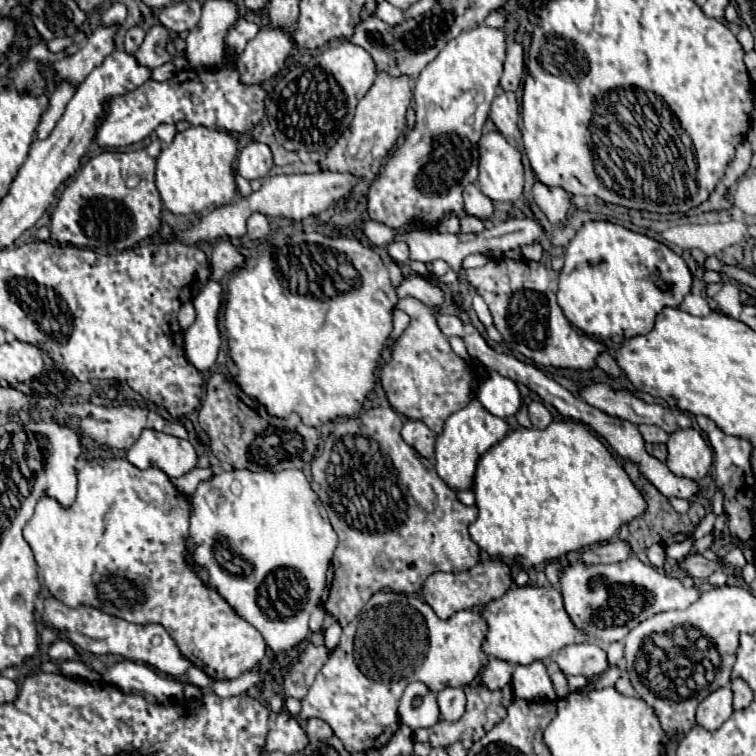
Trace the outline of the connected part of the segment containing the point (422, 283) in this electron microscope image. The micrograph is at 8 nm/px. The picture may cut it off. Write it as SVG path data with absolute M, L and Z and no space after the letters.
M422 275L404 277L402 283L396 287L396 293L400 299L414 297L414 299L422 301L424 305L436 305L438 307L444 303L444 291L440 289L440 285L430 281L428 277L422 277Z

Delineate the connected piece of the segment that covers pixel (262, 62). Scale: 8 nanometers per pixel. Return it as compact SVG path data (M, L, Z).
M264 27L234 65L244 83L264 83L280 71L292 49L294 39L284 27Z

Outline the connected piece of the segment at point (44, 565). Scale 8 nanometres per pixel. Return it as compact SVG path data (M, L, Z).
M94 457L94 459L88 459L84 463L80 463L78 467L78 495L76 495L76 501L70 505L70 507L62 507L56 499L50 499L48 495L44 495L38 503L36 503L36 509L34 509L34 515L32 519L26 523L24 527L24 539L26 543L30 545L34 557L36 557L36 563L38 563L38 571L40 571L40 577L44 579L46 587L50 589L50 593L62 601L64 605L68 607L78 607L78 605L92 605L92 607L98 607L110 615L116 615L116 617L122 617L130 623L160 623L166 627L166 631L172 635L172 639L176 641L178 649L182 651L182 655L186 659L190 659L192 665L200 667L210 679L236 679L240 677L242 673L246 671L252 671L260 659L264 657L266 653L266 643L260 635L260 631L256 627L252 627L250 623L246 623L242 617L238 617L234 613L234 609L226 603L226 599L222 599L218 595L218 591L206 587L198 575L186 565L184 561L184 551L186 551L186 537L188 537L188 521L190 517L190 503L188 503L188 497L184 497L168 479L168 475L164 471L160 471L158 467L148 467L148 469L138 469L134 467L132 463L128 463L126 459L102 459L102 457Z

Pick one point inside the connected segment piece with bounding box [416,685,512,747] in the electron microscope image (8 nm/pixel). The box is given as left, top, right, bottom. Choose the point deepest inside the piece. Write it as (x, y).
(484, 707)

